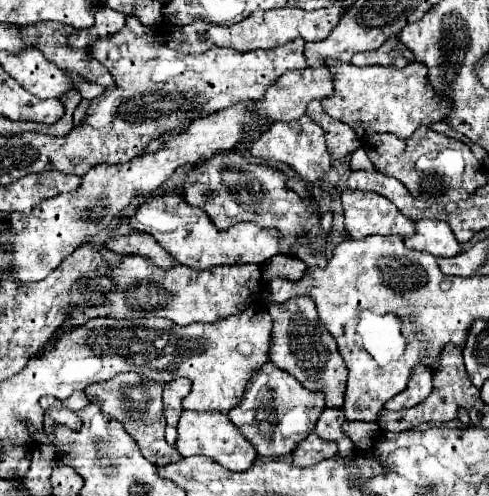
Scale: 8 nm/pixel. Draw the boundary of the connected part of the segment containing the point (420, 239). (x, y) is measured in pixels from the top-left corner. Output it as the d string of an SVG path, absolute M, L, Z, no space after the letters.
M421 219L415 221L415 235L405 239L405 247L415 251L427 251L435 257L453 257L461 251L459 241L445 221Z

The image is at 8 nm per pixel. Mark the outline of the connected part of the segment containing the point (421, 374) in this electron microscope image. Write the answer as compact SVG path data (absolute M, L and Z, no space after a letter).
M417 365L417 369L413 371L413 377L405 389L405 393L399 393L397 397L393 397L389 401L389 405L385 405L385 409L389 411L401 411L407 407L415 407L421 401L425 401L431 391L433 391L433 383L431 383L433 373L425 369L425 365Z

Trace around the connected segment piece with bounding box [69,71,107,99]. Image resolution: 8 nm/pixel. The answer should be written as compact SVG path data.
M69 71L69 77L73 77L73 81L77 81L77 91L81 93L83 99L95 99L95 97L99 97L99 95L103 95L107 91L107 87L97 85L97 83L89 83L89 81L81 79L77 73Z

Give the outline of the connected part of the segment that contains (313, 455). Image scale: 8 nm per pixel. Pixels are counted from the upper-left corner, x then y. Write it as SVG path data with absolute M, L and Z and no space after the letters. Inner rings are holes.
M311 431L293 451L293 463L295 465L311 465L313 461L321 461L335 453L337 453L335 441L325 441L321 437L317 437L315 431Z

